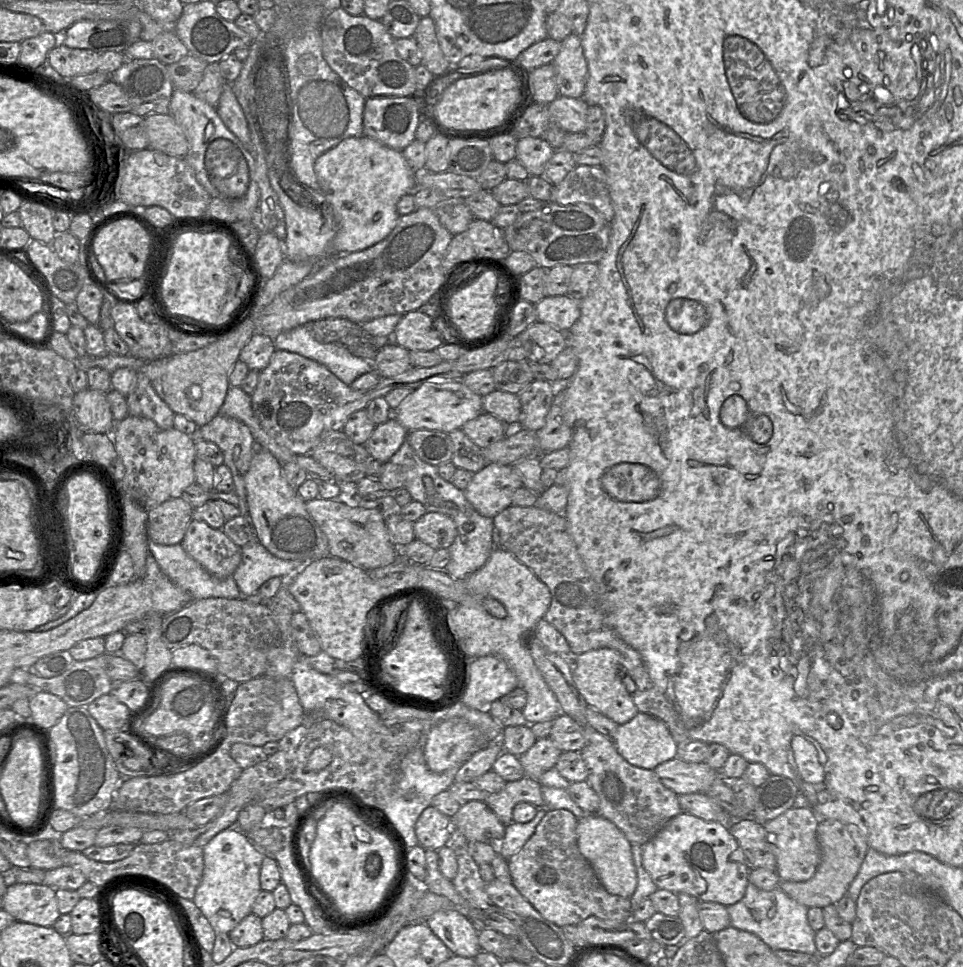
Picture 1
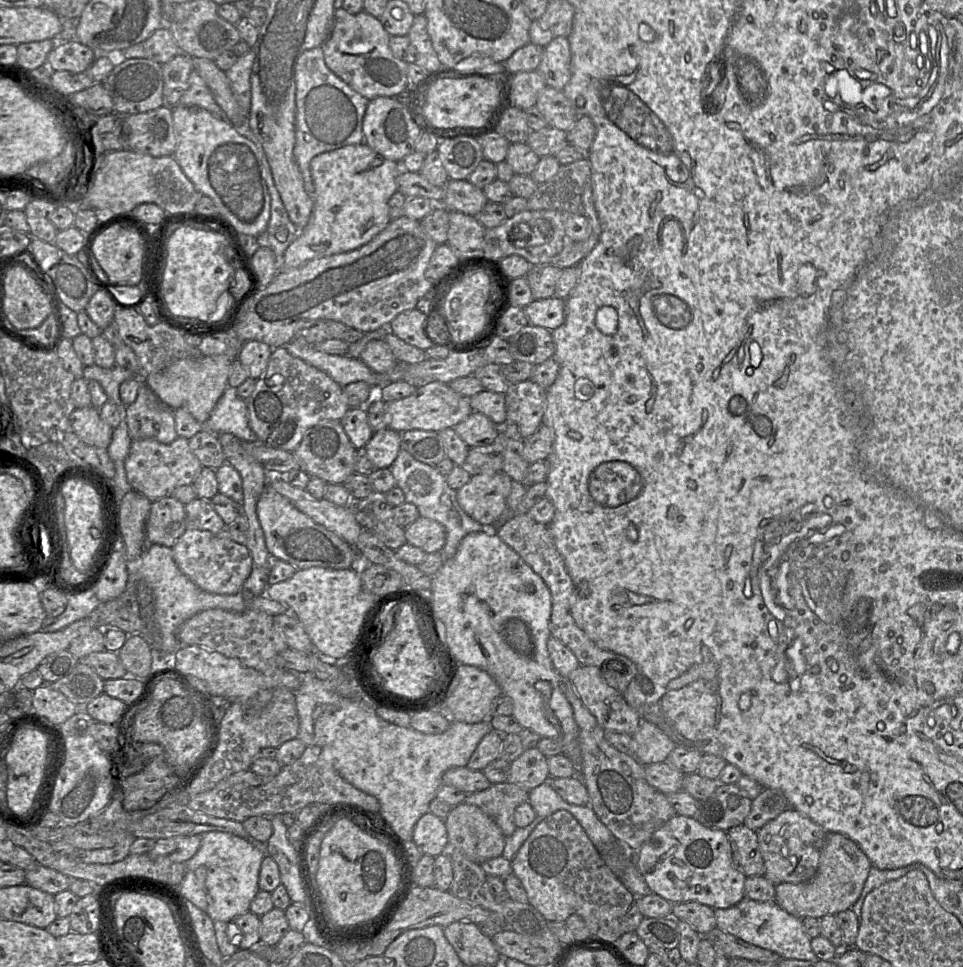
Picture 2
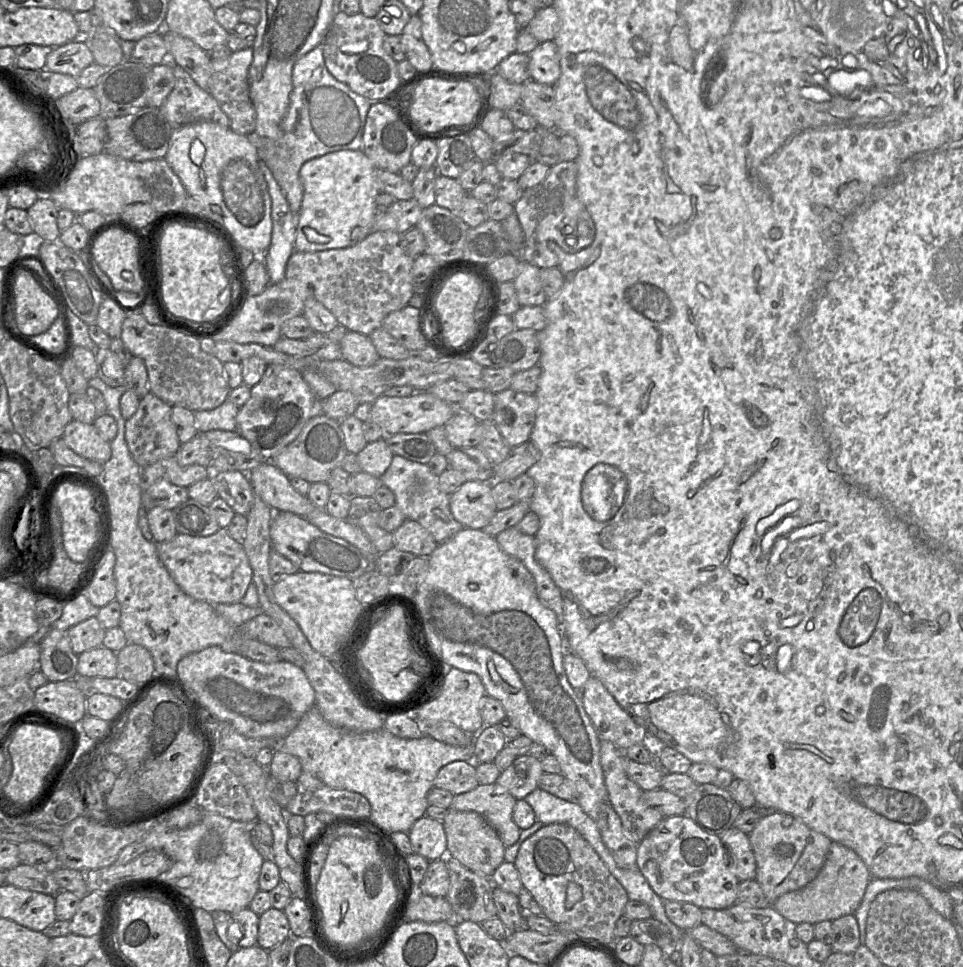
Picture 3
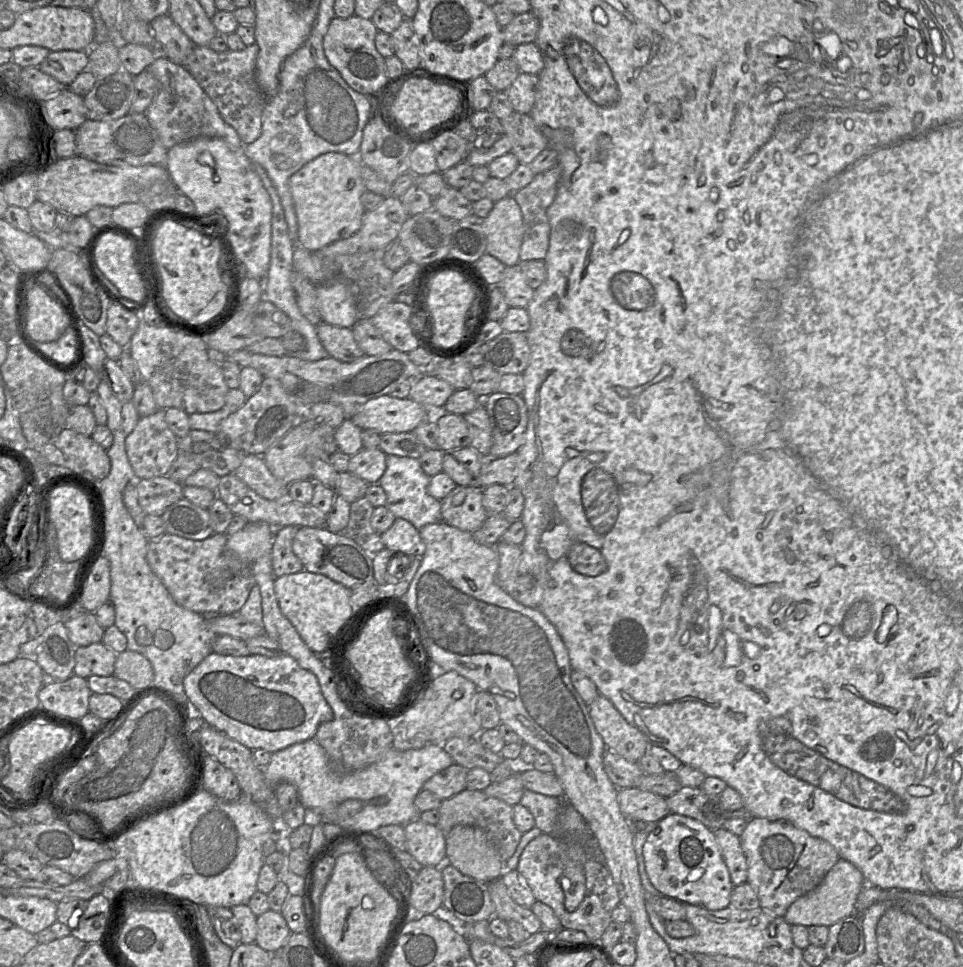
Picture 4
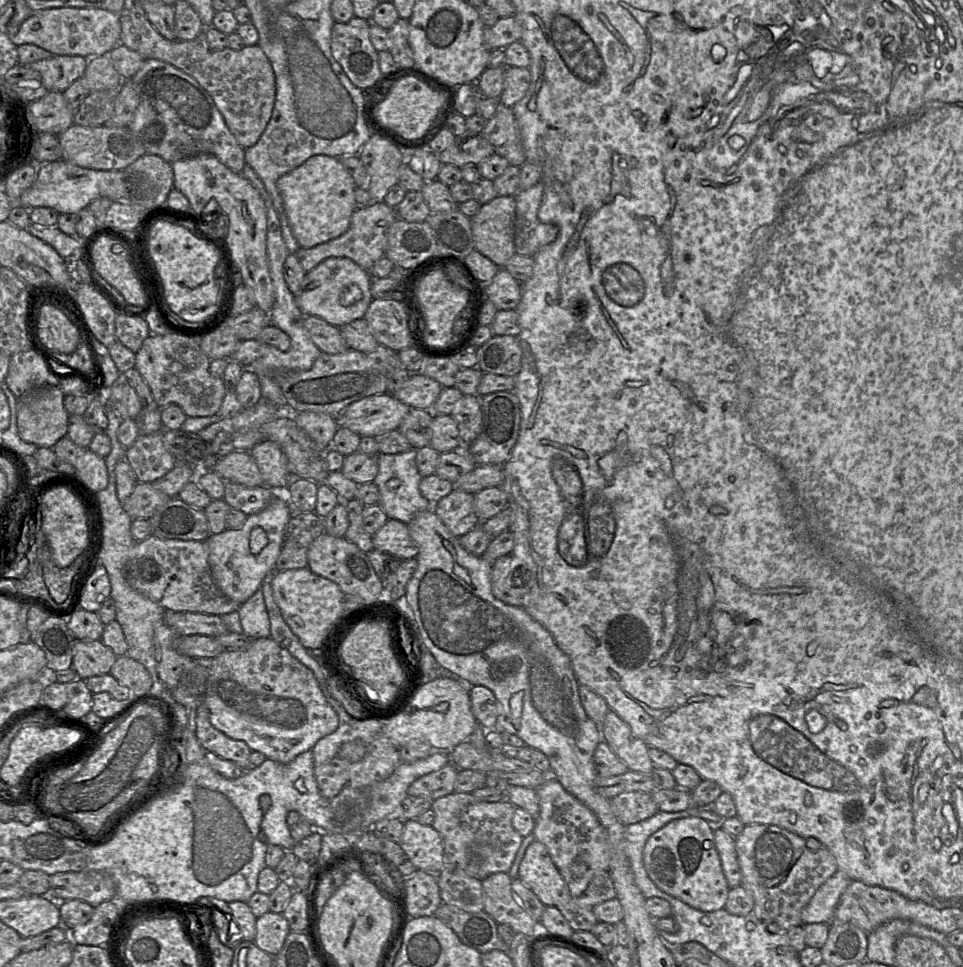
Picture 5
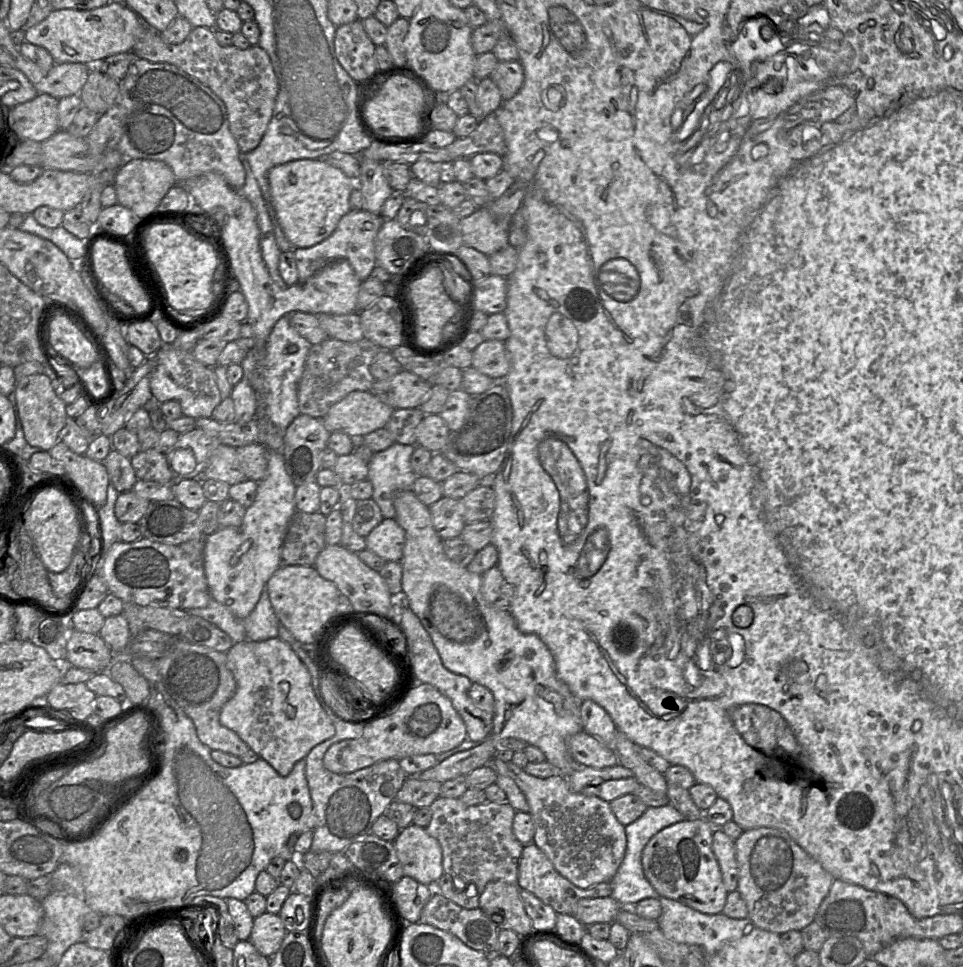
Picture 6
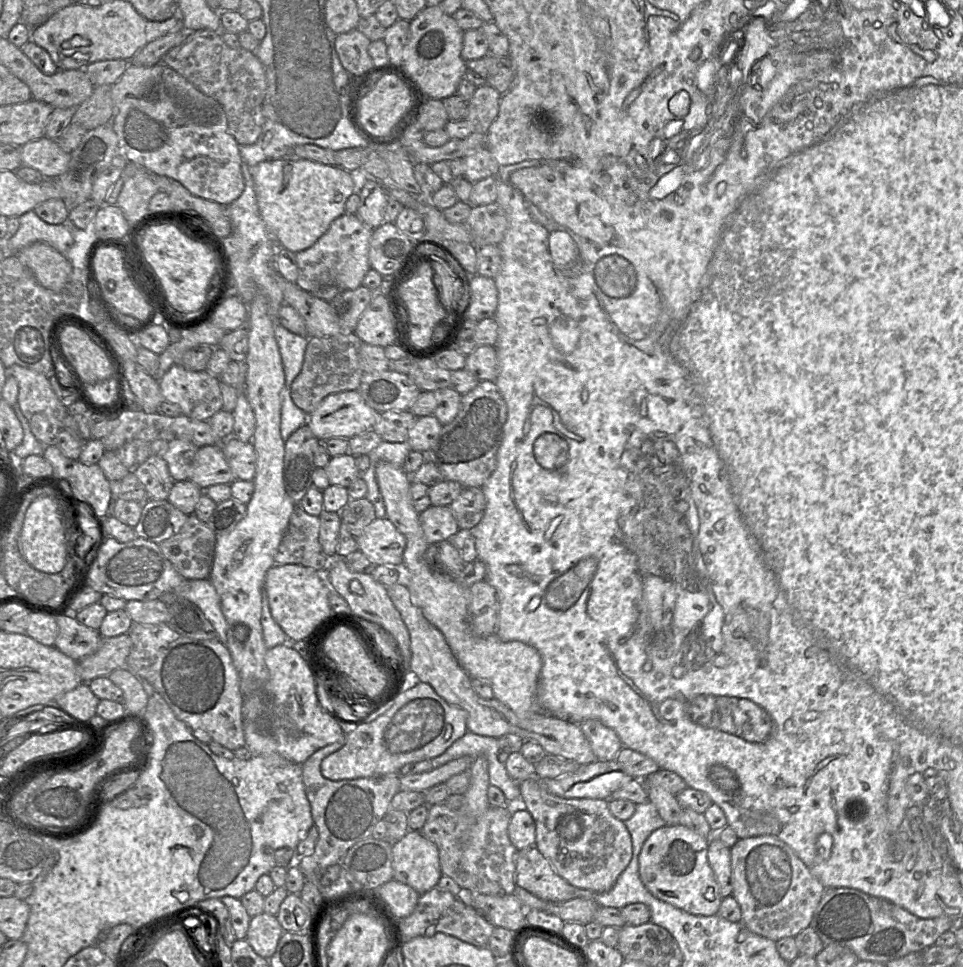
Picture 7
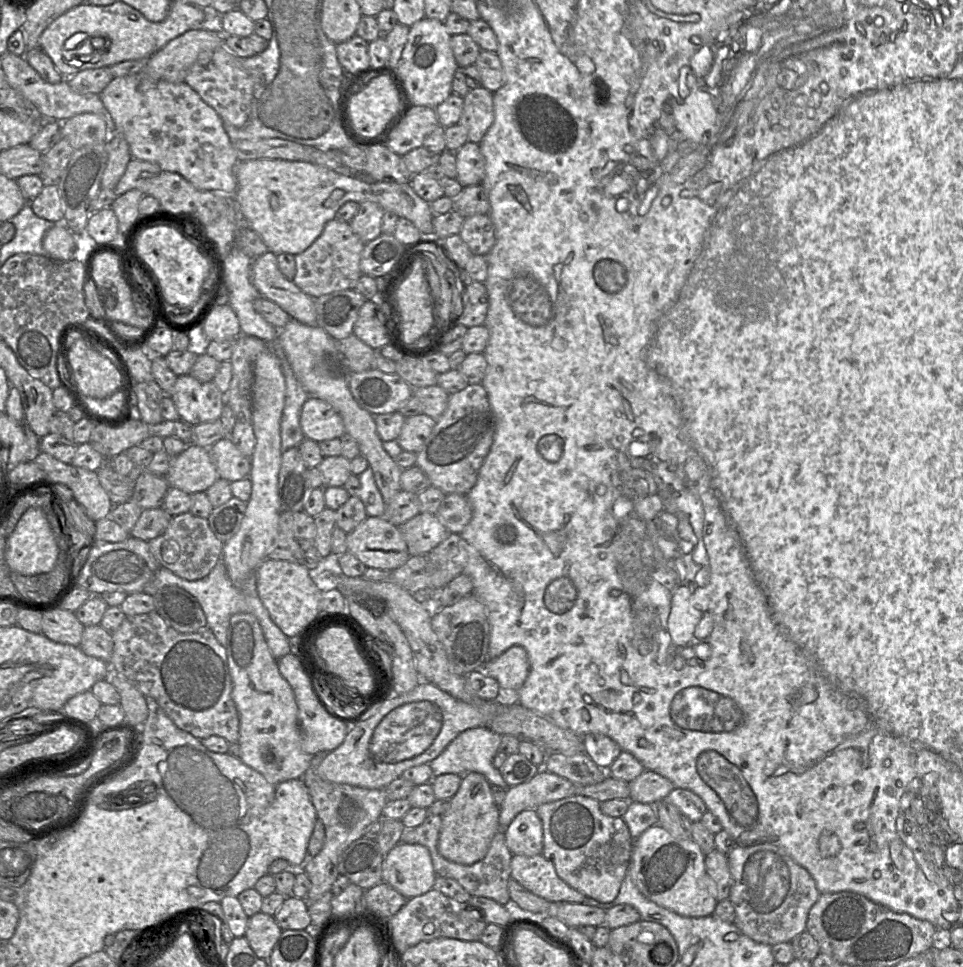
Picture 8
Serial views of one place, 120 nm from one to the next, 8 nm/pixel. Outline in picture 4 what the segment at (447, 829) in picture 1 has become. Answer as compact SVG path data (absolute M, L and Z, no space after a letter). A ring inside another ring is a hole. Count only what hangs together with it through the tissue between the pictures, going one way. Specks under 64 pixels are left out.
M418 817L404 825L407 852L423 866L441 867L446 862L446 839L443 831Z

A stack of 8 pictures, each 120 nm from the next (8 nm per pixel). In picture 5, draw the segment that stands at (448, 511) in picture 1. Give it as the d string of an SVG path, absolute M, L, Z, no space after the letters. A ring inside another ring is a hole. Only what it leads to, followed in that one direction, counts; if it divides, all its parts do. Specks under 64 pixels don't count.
M416 450L397 454L378 453L377 460L379 471L374 479L374 483L379 489L378 505L383 509L389 518L400 520L408 524L419 512L433 509L433 504L422 496L419 484L422 476L416 466Z

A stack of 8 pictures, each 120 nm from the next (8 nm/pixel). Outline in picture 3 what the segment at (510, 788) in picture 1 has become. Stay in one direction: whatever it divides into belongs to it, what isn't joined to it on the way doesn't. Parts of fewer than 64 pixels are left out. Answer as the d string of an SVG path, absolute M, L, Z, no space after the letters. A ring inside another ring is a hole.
M479 784L469 792L454 795L449 809L473 811L483 816L497 831L505 847L513 845L521 829L513 820L517 800L503 787Z

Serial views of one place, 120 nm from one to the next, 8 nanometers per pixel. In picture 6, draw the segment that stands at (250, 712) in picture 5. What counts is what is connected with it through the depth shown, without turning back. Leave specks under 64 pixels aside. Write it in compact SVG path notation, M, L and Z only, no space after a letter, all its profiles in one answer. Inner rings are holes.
M278 637L234 643L226 655L236 690L221 709L221 725L234 731L280 776L288 776L296 762L305 759L313 747L335 734L332 721L317 700L307 668Z

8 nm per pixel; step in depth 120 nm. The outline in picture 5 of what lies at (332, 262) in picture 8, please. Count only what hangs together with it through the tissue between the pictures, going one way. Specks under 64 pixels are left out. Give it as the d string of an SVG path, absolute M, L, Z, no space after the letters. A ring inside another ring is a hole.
M384 201L372 202L368 207L353 212L350 225L342 235L311 248L300 247L295 255L305 272L311 271L329 257L347 257L369 271L375 262L385 255L388 230L397 218L395 208Z

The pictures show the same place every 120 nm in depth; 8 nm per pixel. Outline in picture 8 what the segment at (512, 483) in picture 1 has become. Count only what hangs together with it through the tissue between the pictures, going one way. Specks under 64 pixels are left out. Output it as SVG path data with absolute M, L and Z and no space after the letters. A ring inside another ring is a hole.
M419 513L399 528L410 556L428 554L450 534L437 515L431 513Z

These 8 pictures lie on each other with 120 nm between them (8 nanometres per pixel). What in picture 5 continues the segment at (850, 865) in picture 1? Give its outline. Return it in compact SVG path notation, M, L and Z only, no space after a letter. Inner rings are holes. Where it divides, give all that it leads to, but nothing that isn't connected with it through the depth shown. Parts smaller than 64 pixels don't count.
M841 870L836 871L826 880L803 908L801 913L803 925L811 923L830 924L840 896L851 881L853 880Z

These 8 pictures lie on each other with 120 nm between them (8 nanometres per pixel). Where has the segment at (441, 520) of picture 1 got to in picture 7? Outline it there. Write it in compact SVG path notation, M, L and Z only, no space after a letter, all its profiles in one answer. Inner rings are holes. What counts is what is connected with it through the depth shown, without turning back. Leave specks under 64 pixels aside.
M376 518L356 538L358 550L376 565L401 567L406 538L388 518Z

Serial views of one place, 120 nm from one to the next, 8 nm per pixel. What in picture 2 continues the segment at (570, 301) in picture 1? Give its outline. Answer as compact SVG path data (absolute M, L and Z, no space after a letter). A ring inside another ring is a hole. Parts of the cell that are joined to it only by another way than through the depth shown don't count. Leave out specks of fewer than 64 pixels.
M557 297L533 300L525 307L528 324L544 327L549 331L560 327L565 320L565 300Z

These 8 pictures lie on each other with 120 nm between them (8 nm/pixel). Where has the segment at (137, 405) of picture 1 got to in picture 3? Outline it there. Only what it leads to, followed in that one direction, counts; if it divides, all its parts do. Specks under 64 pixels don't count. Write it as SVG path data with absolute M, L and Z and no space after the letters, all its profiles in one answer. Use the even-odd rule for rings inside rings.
M149 392L140 399L137 411L125 422L125 438L129 451L141 467L176 455L180 441L171 418L172 405Z

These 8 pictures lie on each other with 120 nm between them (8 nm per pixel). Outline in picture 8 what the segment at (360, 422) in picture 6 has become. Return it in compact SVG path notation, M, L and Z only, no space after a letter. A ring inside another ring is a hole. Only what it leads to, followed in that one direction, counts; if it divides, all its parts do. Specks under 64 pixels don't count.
M308 397L302 406L300 425L305 438L318 443L346 436L340 414L328 402Z

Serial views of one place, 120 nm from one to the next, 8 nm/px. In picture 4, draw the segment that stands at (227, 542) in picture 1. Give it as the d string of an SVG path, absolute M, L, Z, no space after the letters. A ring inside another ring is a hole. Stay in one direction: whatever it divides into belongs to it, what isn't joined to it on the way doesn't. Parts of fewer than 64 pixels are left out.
M165 533L159 538L149 540L146 559L152 571L159 577L179 606L198 614L238 614L256 583L251 574L251 567L238 563L229 553L226 543L226 533L215 533L201 541Z

